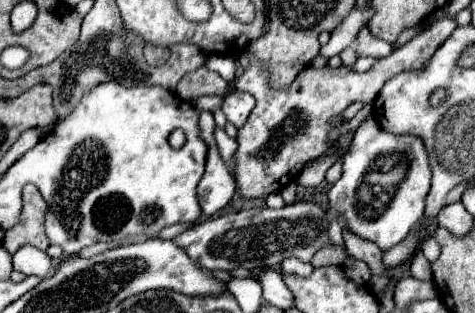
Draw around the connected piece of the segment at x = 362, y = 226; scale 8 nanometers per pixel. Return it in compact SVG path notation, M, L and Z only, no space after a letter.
M368 114L348 144L342 156L342 166L344 172L330 188L328 198L330 208L344 216L346 226L354 234L374 240L378 248L388 250L402 242L424 218L424 202L430 190L432 170L420 138L390 134L372 114Z

